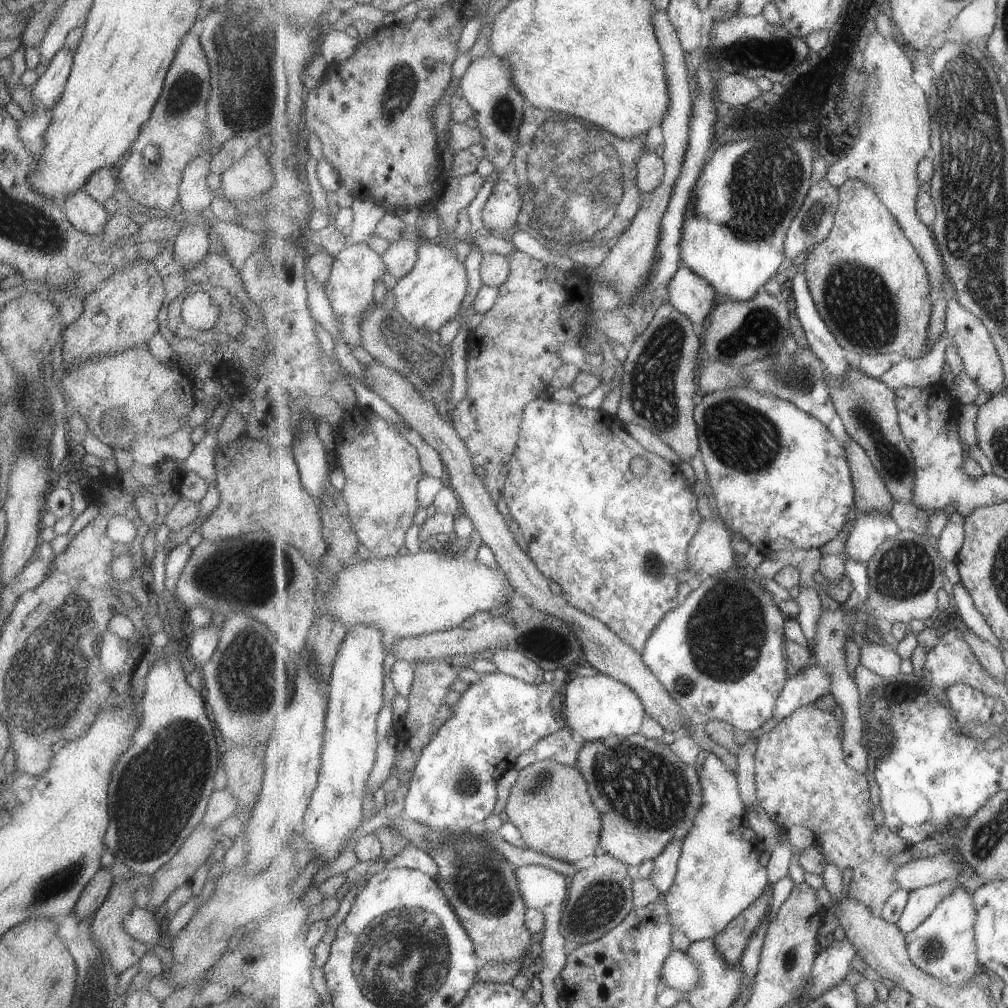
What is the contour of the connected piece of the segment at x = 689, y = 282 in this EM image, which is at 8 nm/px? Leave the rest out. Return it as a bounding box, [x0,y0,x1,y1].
[667,266,720,326]

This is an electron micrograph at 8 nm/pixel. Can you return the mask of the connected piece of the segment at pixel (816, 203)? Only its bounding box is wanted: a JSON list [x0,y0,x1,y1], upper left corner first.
[786,178,840,258]

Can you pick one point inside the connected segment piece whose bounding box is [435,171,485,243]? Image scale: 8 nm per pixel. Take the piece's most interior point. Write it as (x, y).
(459, 191)

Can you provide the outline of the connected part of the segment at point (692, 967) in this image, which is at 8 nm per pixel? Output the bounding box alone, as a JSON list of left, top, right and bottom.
[661,949,701,993]

